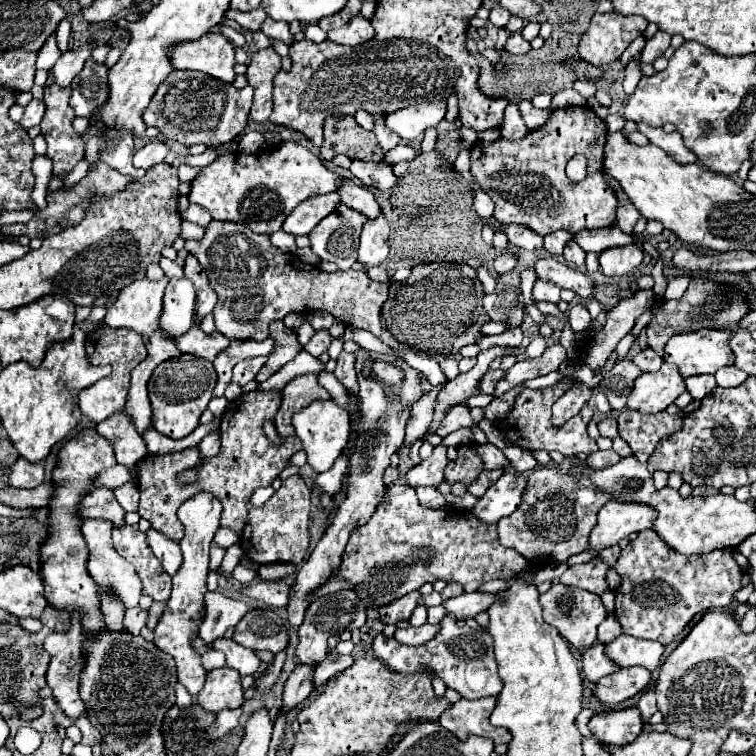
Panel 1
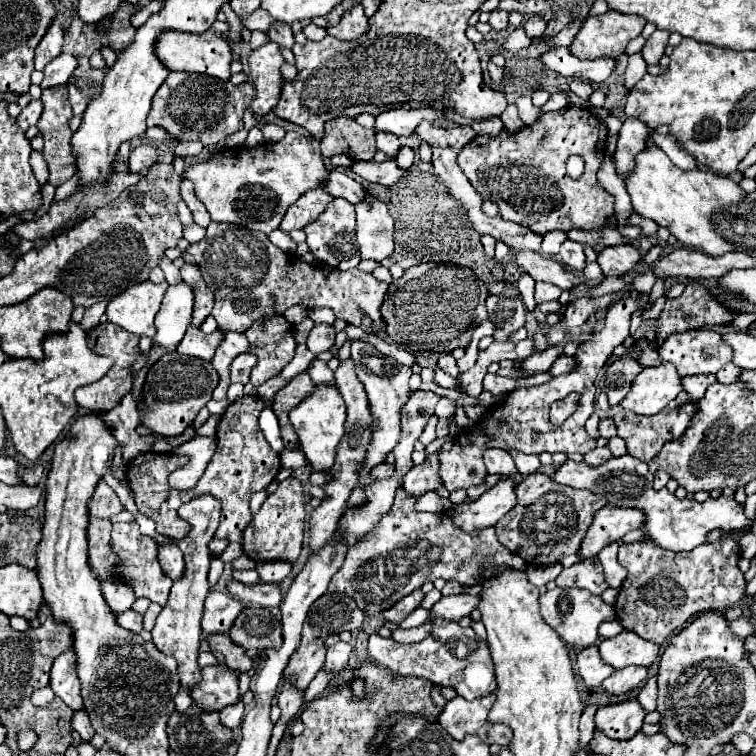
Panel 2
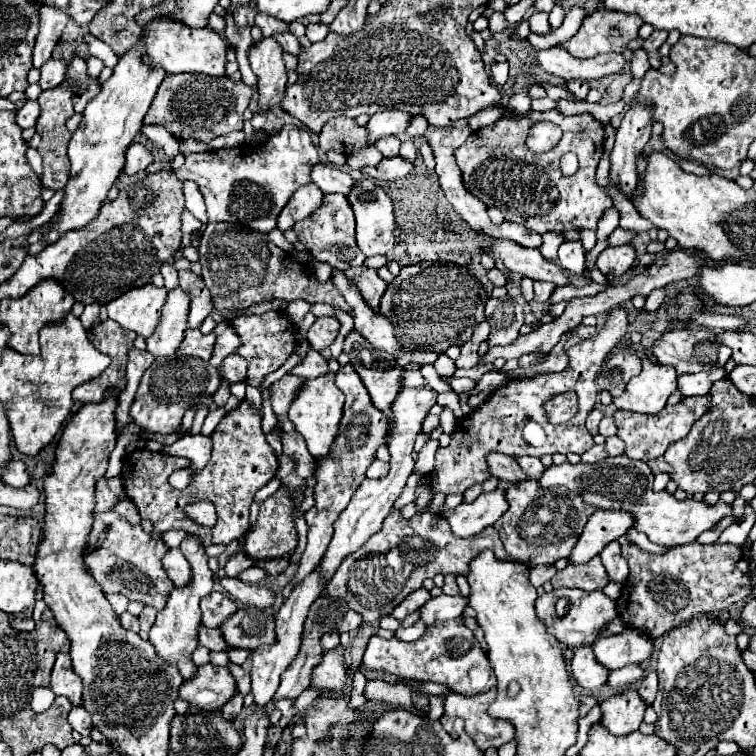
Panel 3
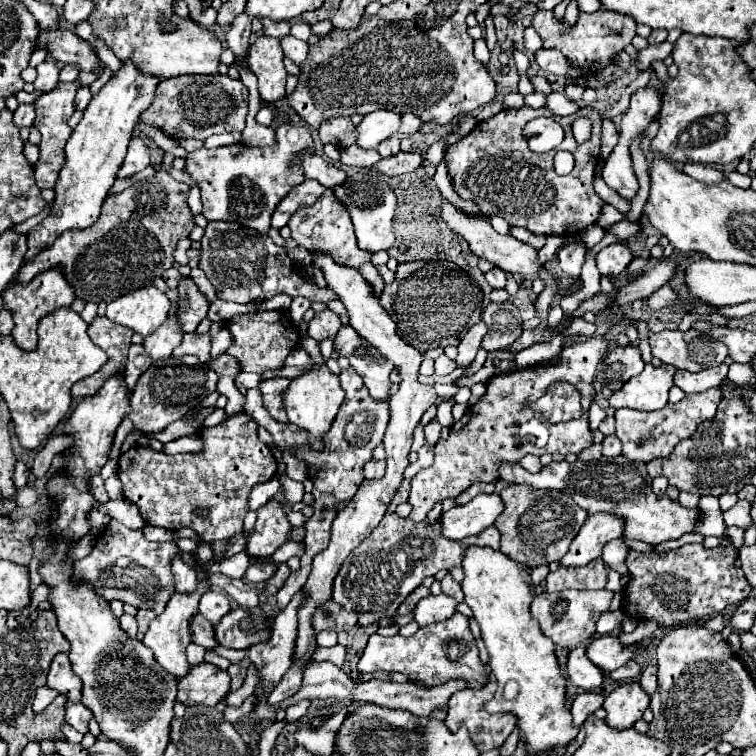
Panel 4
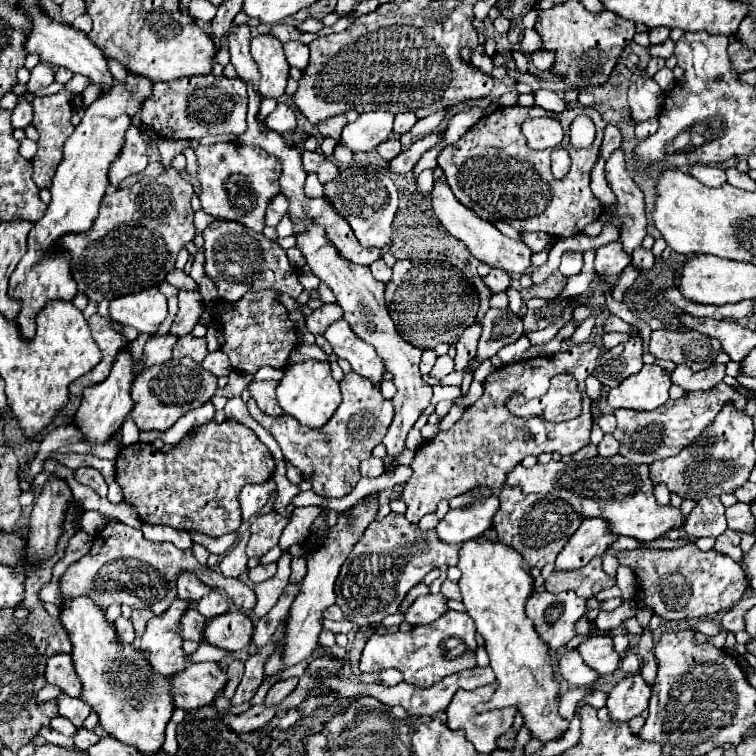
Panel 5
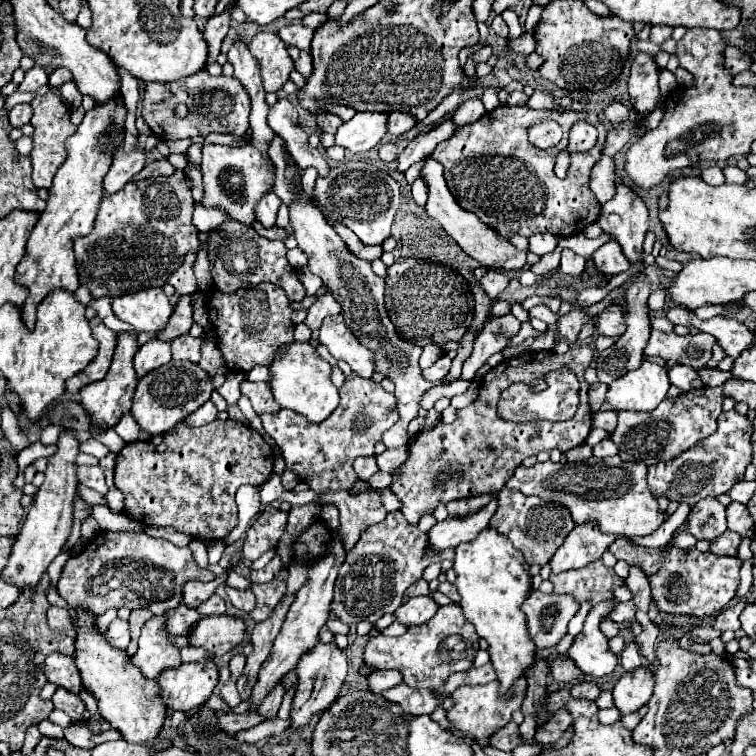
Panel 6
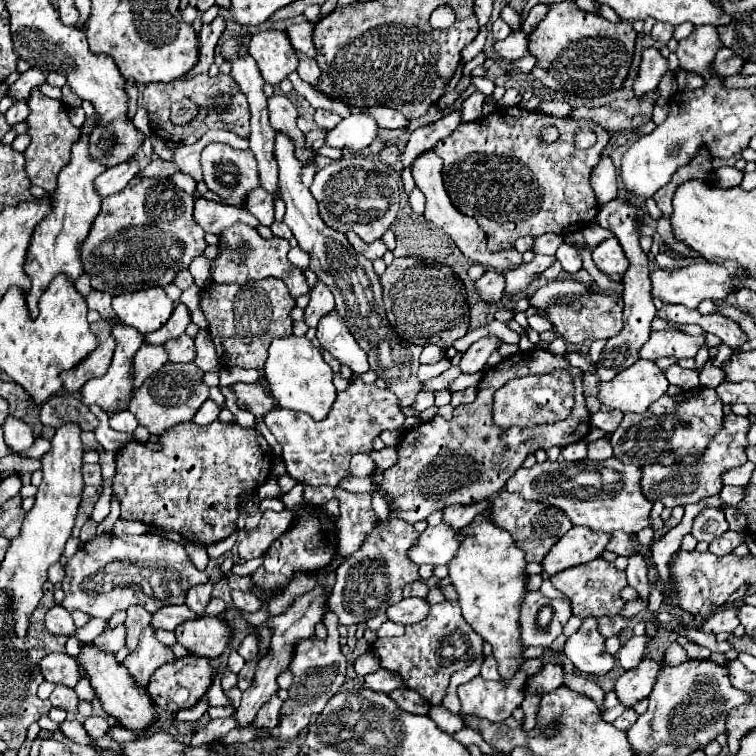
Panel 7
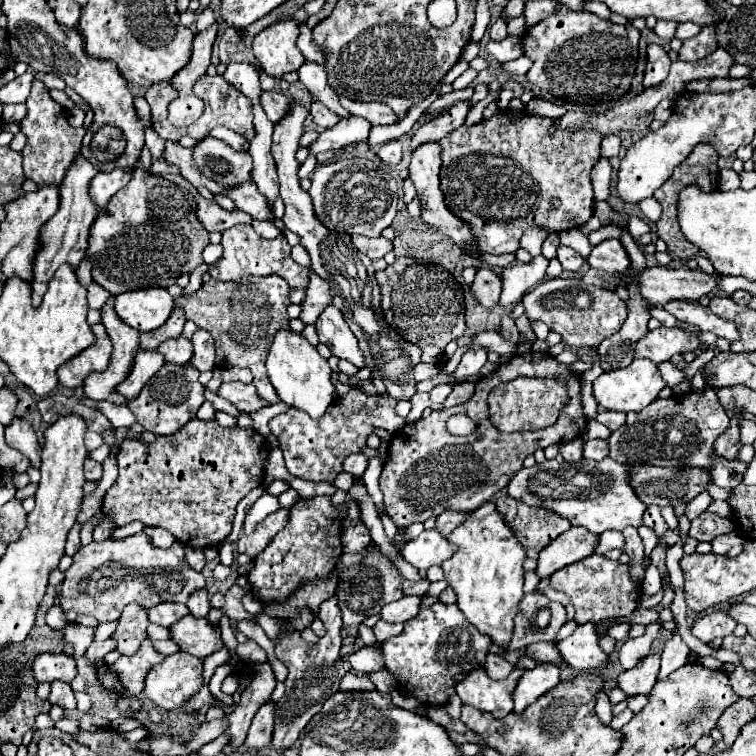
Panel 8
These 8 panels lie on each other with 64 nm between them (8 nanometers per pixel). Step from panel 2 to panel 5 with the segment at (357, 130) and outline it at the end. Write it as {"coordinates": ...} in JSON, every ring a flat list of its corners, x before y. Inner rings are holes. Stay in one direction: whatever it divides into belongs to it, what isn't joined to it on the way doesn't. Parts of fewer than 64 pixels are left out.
{"coordinates":[[338,114,338,116,334,116,334,118,328,118,328,120,318,122,318,130,320,130,322,136,332,136,332,138,338,142,340,132,342,132,342,128,344,128,346,124,348,124,346,118,344,118,342,114]]}

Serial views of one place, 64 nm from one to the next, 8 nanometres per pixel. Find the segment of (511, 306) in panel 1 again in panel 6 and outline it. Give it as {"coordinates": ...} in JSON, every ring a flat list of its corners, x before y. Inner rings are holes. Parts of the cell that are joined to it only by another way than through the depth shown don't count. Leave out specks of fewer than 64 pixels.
{"coordinates":[[506,314,502,318,492,316,484,324,482,334,474,340,474,350,468,356,468,360,464,362,462,378,472,380,476,376,476,370,480,366,484,366,492,354,502,352,508,346,506,336,514,336,514,334,518,334,518,330,520,330,520,322,512,314]]}

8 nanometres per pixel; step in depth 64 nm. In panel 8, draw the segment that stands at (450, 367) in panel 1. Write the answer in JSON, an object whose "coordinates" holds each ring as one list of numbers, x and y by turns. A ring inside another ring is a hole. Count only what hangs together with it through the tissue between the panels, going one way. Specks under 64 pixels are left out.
{"coordinates":[[420,362,413,368,417,382,436,376,440,372,440,364,427,364]]}

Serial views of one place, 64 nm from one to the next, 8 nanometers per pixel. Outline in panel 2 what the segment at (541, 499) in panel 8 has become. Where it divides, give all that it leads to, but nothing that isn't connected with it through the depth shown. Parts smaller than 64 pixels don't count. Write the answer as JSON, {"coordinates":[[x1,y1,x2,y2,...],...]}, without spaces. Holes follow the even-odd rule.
{"coordinates":[[490,448,484,452,484,464,486,464,488,474,500,474,500,476,518,474,512,456,504,450,498,450,498,448],[630,454,620,458,610,458,600,466,588,466,584,462,572,462,566,460,552,476,554,482,590,490,606,500,608,506,624,506,624,508,638,508,644,512,644,524,642,532,660,548,680,552,680,550,692,550,706,542,706,534,714,528,722,528,722,532,740,530,744,526,752,526,752,522,744,516,742,506,734,498,708,498,706,502,696,502,692,498,678,500,668,490,654,492,652,488,652,474,646,466,646,462,640,462,636,458,630,458]]}

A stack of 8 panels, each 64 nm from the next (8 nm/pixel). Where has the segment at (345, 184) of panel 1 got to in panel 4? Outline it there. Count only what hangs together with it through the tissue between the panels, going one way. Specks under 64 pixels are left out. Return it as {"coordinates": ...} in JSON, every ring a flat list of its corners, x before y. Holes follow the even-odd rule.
{"coordinates":[[316,154,304,156,302,166,304,166,304,176,318,180,324,188,334,188,346,180,346,174,334,162,322,160,322,156]]}

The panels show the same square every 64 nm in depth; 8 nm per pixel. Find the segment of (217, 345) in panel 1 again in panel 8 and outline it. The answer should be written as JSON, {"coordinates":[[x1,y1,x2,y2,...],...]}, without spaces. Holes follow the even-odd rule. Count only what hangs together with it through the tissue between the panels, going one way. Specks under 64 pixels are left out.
{"coordinates":[[184,336,170,338,158,346,158,352,162,352,164,362,170,364,186,364,192,358,192,342]]}

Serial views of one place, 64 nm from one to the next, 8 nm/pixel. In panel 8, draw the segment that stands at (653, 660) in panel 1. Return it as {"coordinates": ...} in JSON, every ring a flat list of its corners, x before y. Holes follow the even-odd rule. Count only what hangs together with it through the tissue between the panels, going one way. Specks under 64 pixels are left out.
{"coordinates":[[580,624,572,636,568,636,566,640,556,644,560,656,564,658,564,662,578,670,578,672,590,672,596,670,600,666,606,664,608,654,602,652,602,648,598,646,598,634,594,624]]}

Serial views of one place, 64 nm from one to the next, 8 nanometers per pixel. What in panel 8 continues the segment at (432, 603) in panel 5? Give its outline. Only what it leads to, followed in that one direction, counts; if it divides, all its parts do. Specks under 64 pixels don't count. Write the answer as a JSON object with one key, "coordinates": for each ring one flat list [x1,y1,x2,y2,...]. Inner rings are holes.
{"coordinates":[[404,596,398,602,390,602,382,606,380,618,384,622,406,622,418,614,420,604,422,604,420,596]]}

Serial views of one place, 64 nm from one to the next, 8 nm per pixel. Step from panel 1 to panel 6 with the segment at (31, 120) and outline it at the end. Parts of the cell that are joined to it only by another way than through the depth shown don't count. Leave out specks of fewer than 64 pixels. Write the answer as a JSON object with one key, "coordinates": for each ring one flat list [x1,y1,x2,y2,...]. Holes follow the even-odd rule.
{"coordinates":[[16,104,10,112,8,112,8,120,14,128,20,128,22,124,26,124,32,118,32,108,30,104]]}

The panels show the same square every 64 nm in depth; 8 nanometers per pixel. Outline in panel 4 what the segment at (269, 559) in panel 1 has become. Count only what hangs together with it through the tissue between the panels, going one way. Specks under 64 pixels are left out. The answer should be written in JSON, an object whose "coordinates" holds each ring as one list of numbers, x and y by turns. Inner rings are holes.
{"coordinates":[[270,500,256,514,258,514,258,520,252,536,246,542,246,552,250,558,264,560,288,540,290,522,278,500]]}

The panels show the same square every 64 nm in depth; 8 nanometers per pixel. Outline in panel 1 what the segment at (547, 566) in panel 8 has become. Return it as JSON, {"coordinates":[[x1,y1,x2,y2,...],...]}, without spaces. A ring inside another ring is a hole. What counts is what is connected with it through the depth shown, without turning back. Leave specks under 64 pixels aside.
{"coordinates":[[610,500,598,512,598,522,590,532,588,550,602,550,614,546,628,534,650,528,654,518,656,512,650,510,650,506]]}

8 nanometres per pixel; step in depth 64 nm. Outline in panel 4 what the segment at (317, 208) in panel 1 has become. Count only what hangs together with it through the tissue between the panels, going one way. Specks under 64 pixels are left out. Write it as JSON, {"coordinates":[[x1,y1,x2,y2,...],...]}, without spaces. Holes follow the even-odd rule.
{"coordinates":[[305,179,302,184,298,184,298,188,294,188,286,198,282,198,282,202,278,204,278,210,274,210,272,214,272,228,282,228,288,224,290,216,302,206,310,206,314,204,322,194,324,194,324,186,314,182,314,179]]}

